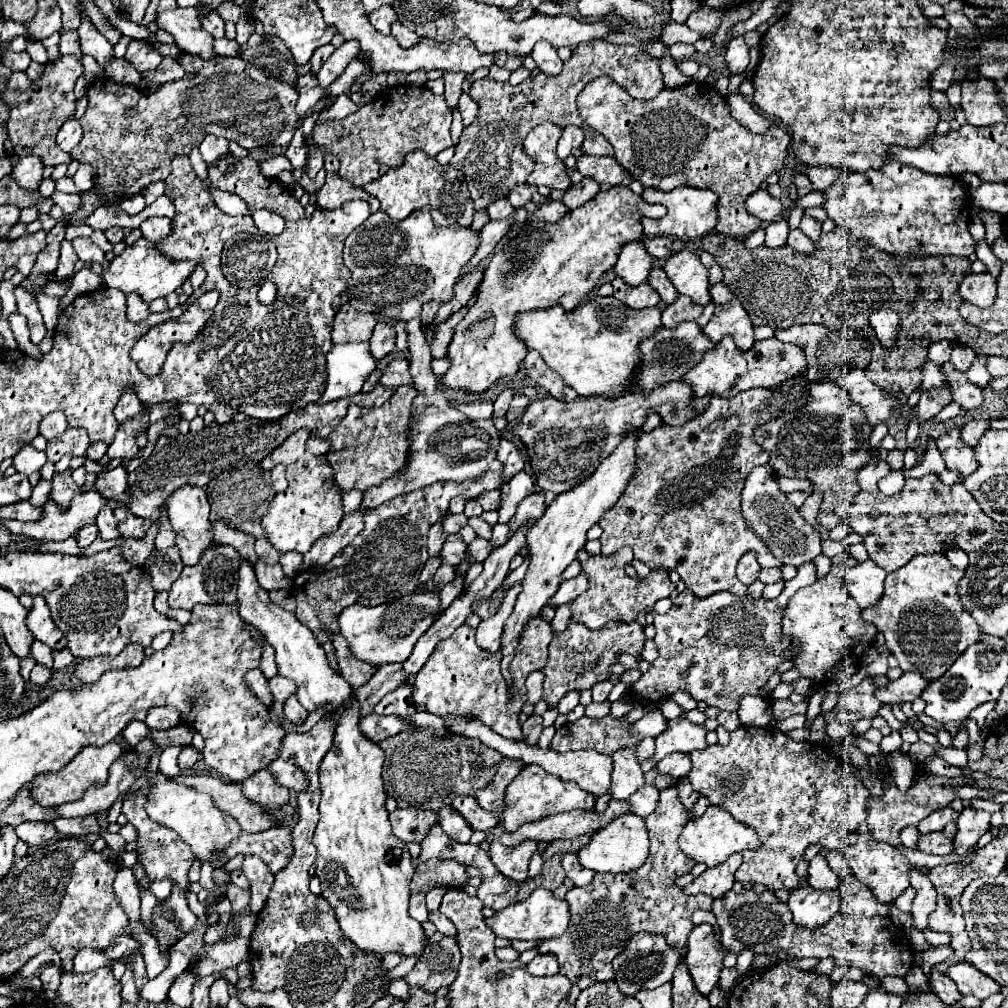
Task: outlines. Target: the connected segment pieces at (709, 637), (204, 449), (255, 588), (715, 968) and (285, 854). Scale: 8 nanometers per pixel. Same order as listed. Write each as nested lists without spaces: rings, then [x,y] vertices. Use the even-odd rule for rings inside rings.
[[[807,563],[797,567],[797,575],[785,581],[783,593],[771,601],[747,595],[737,597],[727,591],[699,599],[685,589],[673,599],[669,613],[655,617],[653,625],[657,635],[653,641],[659,657],[651,663],[649,671],[629,687],[631,697],[641,703],[659,703],[683,689],[695,701],[705,701],[719,711],[735,711],[737,701],[743,695],[757,695],[777,671],[777,665],[795,651],[795,643],[781,635],[783,609],[797,589],[815,581],[817,569],[813,563]]]
[[[355,395],[347,399],[337,399],[327,405],[307,405],[303,409],[295,409],[293,415],[287,413],[287,417],[279,421],[255,421],[243,413],[233,415],[233,419],[225,425],[211,423],[203,427],[199,433],[187,433],[187,435],[175,435],[175,437],[161,437],[153,449],[153,453],[143,459],[143,463],[129,473],[127,487],[129,487],[129,503],[123,503],[133,515],[143,519],[157,519],[159,507],[165,503],[165,499],[179,489],[181,485],[197,485],[205,487],[213,477],[217,477],[223,471],[239,469],[251,461],[261,461],[265,455],[269,455],[275,447],[283,443],[289,435],[293,435],[299,429],[311,429],[311,435],[315,437],[327,437],[331,429],[337,427],[341,413],[345,413],[345,407],[349,403],[355,403]],[[311,409],[309,421],[307,413]]]
[[[245,559],[239,567],[237,601],[239,615],[273,645],[279,675],[295,681],[299,703],[309,713],[323,709],[323,717],[337,715],[333,747],[319,765],[321,817],[313,845],[317,849],[315,873],[321,879],[321,895],[333,905],[343,935],[359,949],[381,957],[391,951],[421,955],[425,933],[421,923],[409,915],[409,883],[415,865],[409,851],[403,849],[405,845],[391,831],[389,813],[385,809],[387,793],[381,779],[385,753],[375,741],[363,737],[353,689],[329,667],[325,651],[313,633],[301,625],[293,613],[269,603],[267,591],[259,587],[253,567]]]
[[[701,923],[691,931],[687,937],[685,963],[697,991],[701,995],[709,995],[709,991],[717,985],[719,971],[723,967],[723,949],[719,947],[711,925]]]
[[[271,827],[261,833],[243,831],[241,837],[229,845],[225,855],[215,863],[215,867],[223,867],[227,863],[227,859],[235,857],[237,853],[261,857],[261,861],[269,867],[269,871],[277,873],[287,865],[291,853],[293,853],[291,831],[283,829],[283,827]]]

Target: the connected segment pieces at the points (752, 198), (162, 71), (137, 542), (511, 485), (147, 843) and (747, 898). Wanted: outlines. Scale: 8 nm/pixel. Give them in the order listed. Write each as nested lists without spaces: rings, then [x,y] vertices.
[[[755,191],[745,201],[747,213],[753,217],[759,217],[761,221],[775,221],[779,217],[779,211],[783,211],[783,203],[779,199],[773,199],[767,191]]]
[[[163,57],[159,69],[151,69],[147,73],[141,73],[141,81],[151,81],[151,83],[165,83],[165,81],[175,81],[183,77],[183,67],[171,59],[171,57]]]
[[[155,521],[155,525],[147,531],[147,535],[145,535],[143,539],[123,539],[123,543],[117,545],[119,549],[123,547],[123,559],[125,559],[129,565],[139,565],[139,567],[143,567],[145,561],[147,561],[147,557],[149,557],[151,551],[155,549],[155,543],[153,543],[155,535],[157,535],[157,521]]]
[[[521,471],[517,473],[507,485],[501,487],[501,507],[499,507],[499,523],[509,523],[509,519],[515,515],[517,505],[535,493],[535,485],[529,473]]]
[[[133,795],[133,797],[123,801],[123,815],[127,817],[127,821],[137,831],[137,841],[135,841],[137,843],[137,847],[135,847],[137,861],[143,865],[149,881],[157,881],[157,879],[173,881],[173,891],[167,899],[161,901],[161,905],[169,911],[169,915],[173,917],[173,921],[179,925],[179,929],[183,933],[191,933],[197,925],[197,917],[193,915],[193,911],[187,905],[187,895],[189,895],[187,873],[189,873],[189,867],[195,861],[195,857],[193,857],[191,849],[187,845],[183,845],[183,841],[177,837],[175,831],[171,831],[171,829],[167,829],[167,827],[163,827],[163,825],[159,825],[147,817],[145,803],[147,803],[145,795]]]
[[[853,875],[841,879],[839,891],[839,913],[835,913],[835,917],[831,917],[829,923],[819,929],[795,925],[787,905],[777,901],[771,891],[765,891],[761,895],[755,895],[753,891],[743,891],[739,895],[727,891],[721,899],[715,899],[713,903],[713,913],[721,931],[721,943],[731,953],[751,949],[755,953],[765,955],[785,951],[789,957],[833,957],[835,965],[857,967],[863,973],[875,975],[879,979],[885,975],[905,977],[913,963],[913,949],[903,927],[895,925],[895,921],[891,919],[891,905],[877,903],[871,891]]]

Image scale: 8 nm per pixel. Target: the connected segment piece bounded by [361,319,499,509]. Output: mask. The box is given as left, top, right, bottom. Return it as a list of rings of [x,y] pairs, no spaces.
[[[409,321],[407,323],[409,333],[409,351],[411,351],[411,377],[415,381],[415,389],[419,395],[413,401],[413,437],[409,445],[409,461],[407,469],[399,473],[397,477],[385,481],[379,487],[367,489],[363,493],[361,507],[377,507],[397,495],[411,493],[415,489],[427,487],[435,481],[473,481],[475,477],[481,477],[491,461],[495,461],[495,453],[499,449],[499,433],[491,419],[469,419],[463,413],[449,407],[445,401],[445,395],[439,393],[437,377],[431,371],[431,349],[427,347],[421,321]]]

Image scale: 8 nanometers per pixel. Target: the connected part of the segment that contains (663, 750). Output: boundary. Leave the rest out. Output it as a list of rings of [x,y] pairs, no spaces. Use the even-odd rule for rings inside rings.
[[[683,717],[667,721],[667,729],[655,739],[657,747],[655,753],[649,757],[649,761],[659,763],[667,753],[675,753],[675,751],[689,753],[693,749],[705,749],[707,747],[705,733],[707,731],[703,725],[695,725]]]

